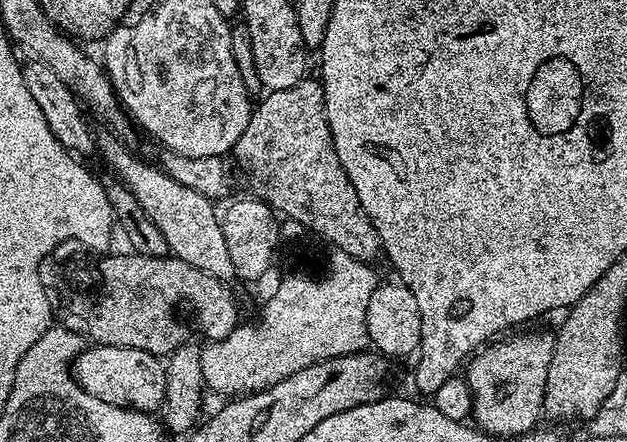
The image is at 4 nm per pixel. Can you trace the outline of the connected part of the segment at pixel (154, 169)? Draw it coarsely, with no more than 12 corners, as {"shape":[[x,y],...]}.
{"shape":[[107,131],[96,150],[174,258],[234,278],[212,200]]}

